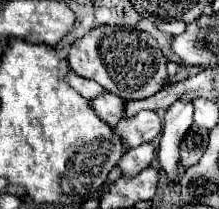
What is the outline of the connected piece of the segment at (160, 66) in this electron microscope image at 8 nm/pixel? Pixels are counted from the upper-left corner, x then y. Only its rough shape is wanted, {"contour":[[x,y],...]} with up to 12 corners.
{"contour":[[94,28],[68,64],[124,100],[166,82],[166,58],[148,32]]}

